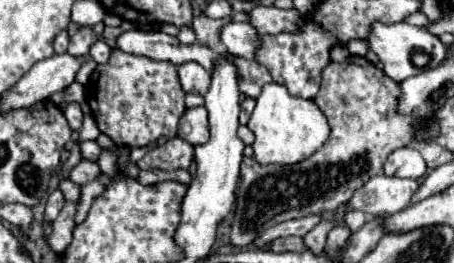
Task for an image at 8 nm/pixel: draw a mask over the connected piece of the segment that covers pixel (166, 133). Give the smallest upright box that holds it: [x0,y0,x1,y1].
[86,49,184,147]

